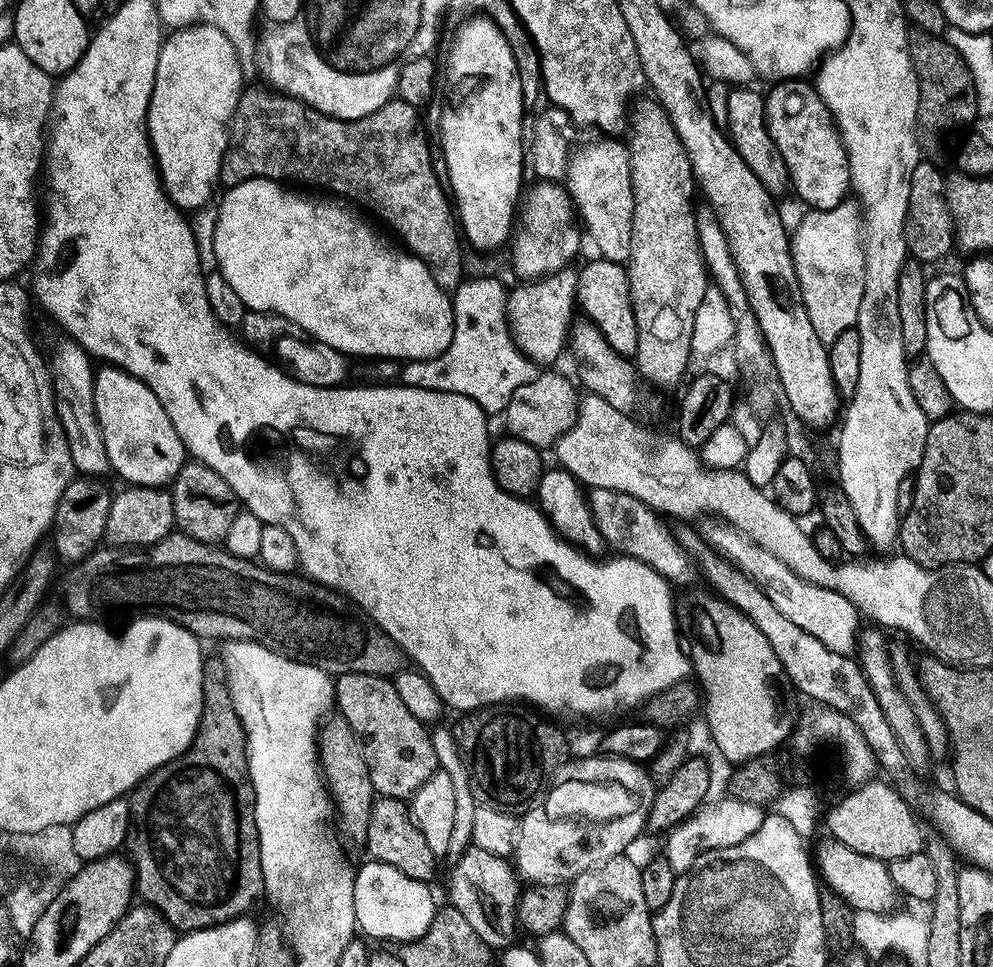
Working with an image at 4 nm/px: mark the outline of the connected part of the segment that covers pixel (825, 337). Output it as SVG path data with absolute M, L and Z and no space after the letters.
M856 202L839 204L834 210L808 210L805 213L796 232L794 228L790 236L792 261L814 334L818 334L827 346L842 334L842 330L855 328L858 306L862 306L862 290L866 286L862 213Z

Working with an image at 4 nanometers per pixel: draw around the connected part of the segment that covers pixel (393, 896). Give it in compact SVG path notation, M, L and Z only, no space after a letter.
M373 859L367 863L355 869L354 910L359 931L365 932L365 937L373 936L376 940L407 942L422 938L438 911L438 903L428 889L431 887L423 880L402 874L389 864Z

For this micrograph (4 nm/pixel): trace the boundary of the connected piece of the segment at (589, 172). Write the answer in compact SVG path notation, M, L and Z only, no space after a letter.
M600 138L585 148L577 147L568 161L566 187L578 209L583 227L596 239L596 248L605 260L624 264L630 254L634 194L632 167L627 147L616 138Z

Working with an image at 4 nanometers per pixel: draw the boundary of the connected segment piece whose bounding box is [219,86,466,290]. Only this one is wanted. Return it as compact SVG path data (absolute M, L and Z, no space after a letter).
M248 86L241 91L236 112L232 115L232 127L228 134L228 149L224 152L224 161L220 167L219 183L221 185L231 186L241 184L247 180L274 180L277 182L292 182L288 180L297 180L300 184L313 184L316 188L329 188L330 191L337 192L337 194L332 193L337 197L345 196L345 198L340 197L345 201L357 200L362 207L369 208L378 219L385 220L400 235L401 242L399 241L399 243L423 264L428 265L429 270L432 271L432 276L436 279L440 288L453 290L465 281L464 252L460 249L460 244L462 245L462 229L454 211L453 201L450 199L441 177L440 180L436 177L436 168L432 165L432 152L428 149L428 136L424 133L423 126L420 125L421 113L414 106L410 106L405 100L393 98L378 110L374 110L369 116L363 116L357 120L340 120L337 116L328 116L325 112L319 112L317 108L303 104L301 100L295 100L293 96L288 96L284 92L277 92L271 87L252 87L256 86Z

